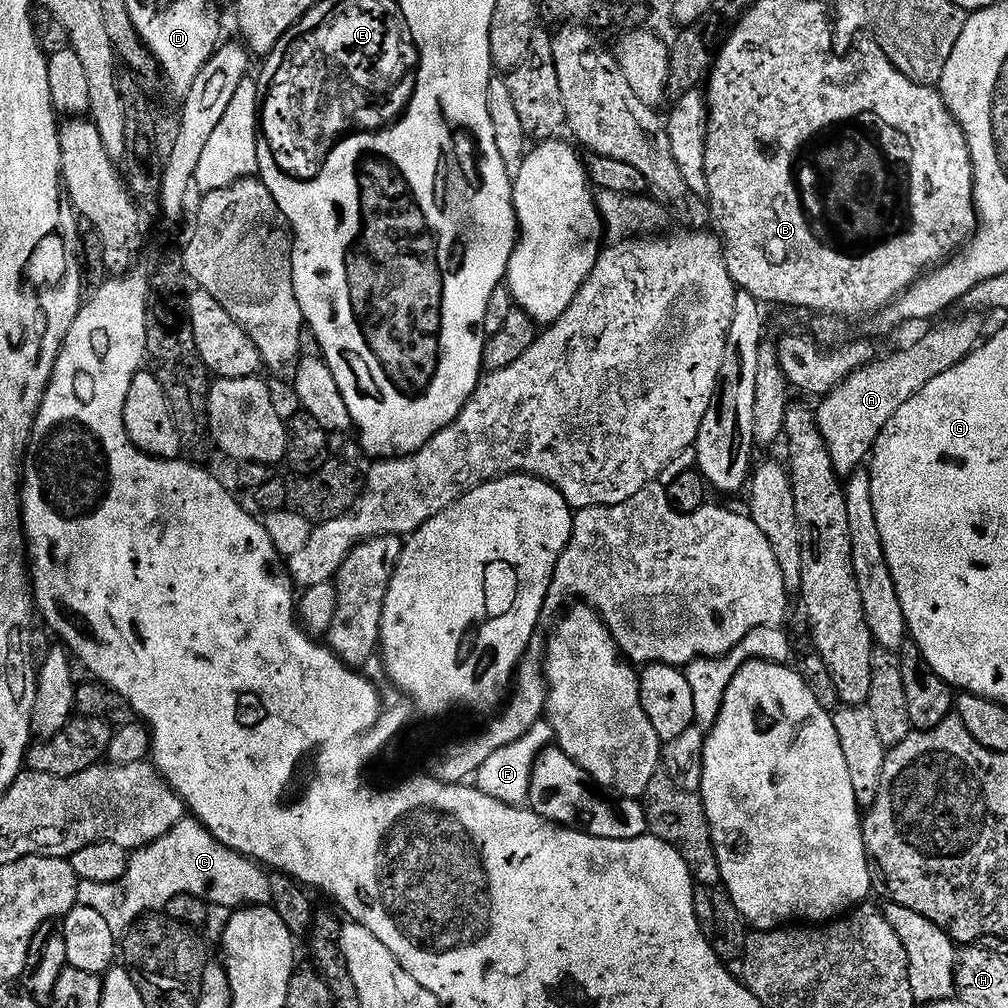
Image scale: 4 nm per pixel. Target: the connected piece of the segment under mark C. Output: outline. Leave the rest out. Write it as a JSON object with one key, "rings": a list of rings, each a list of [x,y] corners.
{"rings":[[[193,816],[184,817],[174,830],[168,831],[162,838],[133,851],[122,878],[110,883],[81,881],[76,898],[79,907],[97,911],[105,919],[105,923],[109,924],[110,932],[120,938],[141,916],[163,911],[168,906],[170,898],[178,894],[192,894],[210,906],[222,906],[228,908],[227,910],[266,906],[272,901],[269,873],[255,861],[249,860],[247,856],[222,846]]]}

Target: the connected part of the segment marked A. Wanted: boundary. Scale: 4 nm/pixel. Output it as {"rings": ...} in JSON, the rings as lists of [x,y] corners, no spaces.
{"rings":[[[960,314],[957,320],[943,320],[939,321],[941,324],[937,328],[932,328],[925,336],[918,337],[909,348],[904,348],[901,352],[892,352],[885,360],[876,358],[863,364],[857,372],[850,373],[834,391],[823,397],[817,403],[820,405],[815,405],[816,425],[830,450],[834,470],[841,478],[847,478],[852,473],[861,471],[863,464],[860,463],[863,460],[865,463],[871,457],[872,447],[876,445],[876,440],[880,436],[880,431],[886,426],[886,422],[890,422],[890,418],[894,418],[894,414],[898,414],[898,410],[906,406],[906,402],[910,402],[915,392],[922,390],[926,382],[938,378],[938,374],[946,374],[950,366],[958,366],[958,362],[967,358],[981,343],[980,331],[983,330],[984,324],[980,321],[983,319],[979,315]]]}

